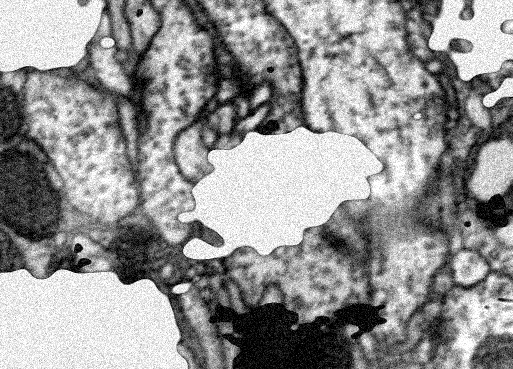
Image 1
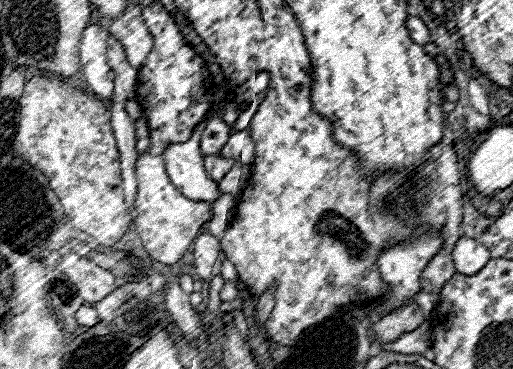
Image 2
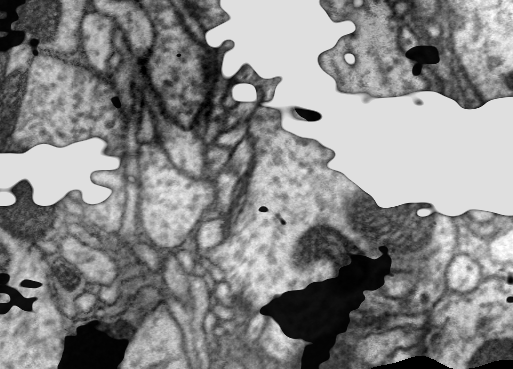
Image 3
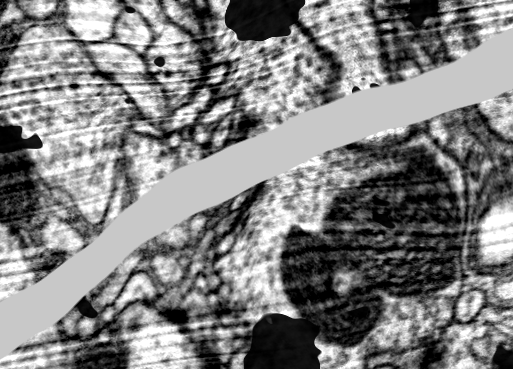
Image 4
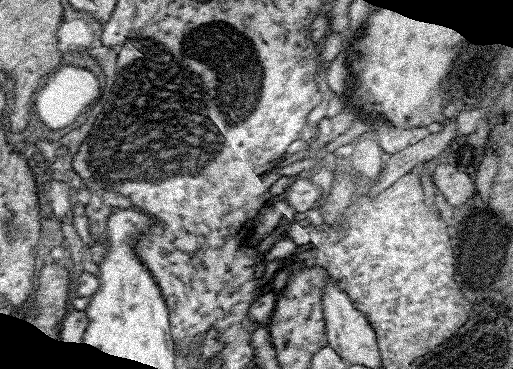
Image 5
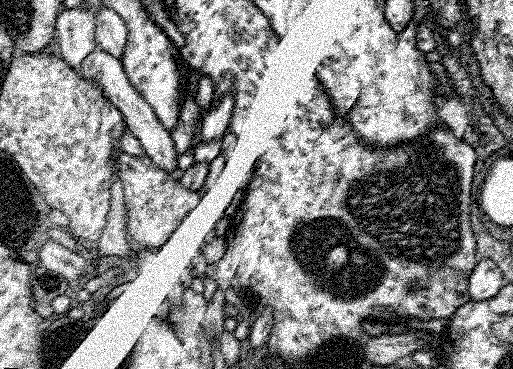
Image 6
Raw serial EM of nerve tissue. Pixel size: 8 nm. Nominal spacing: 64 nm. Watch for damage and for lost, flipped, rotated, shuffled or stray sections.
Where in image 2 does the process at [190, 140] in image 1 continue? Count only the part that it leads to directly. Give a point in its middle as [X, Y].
[185, 166]

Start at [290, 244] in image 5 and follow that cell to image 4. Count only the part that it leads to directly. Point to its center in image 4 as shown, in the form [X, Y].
[220, 110]

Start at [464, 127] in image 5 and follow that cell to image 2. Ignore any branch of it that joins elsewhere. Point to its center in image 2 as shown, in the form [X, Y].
[87, 317]

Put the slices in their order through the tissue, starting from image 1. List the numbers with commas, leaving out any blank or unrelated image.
1, 2, 3, 6, 4, 5

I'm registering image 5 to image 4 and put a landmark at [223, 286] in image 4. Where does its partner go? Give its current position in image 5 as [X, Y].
[317, 113]

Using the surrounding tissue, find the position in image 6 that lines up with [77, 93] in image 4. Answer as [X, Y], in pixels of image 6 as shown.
[71, 121]

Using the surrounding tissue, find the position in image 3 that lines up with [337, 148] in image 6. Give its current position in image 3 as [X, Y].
[320, 152]

